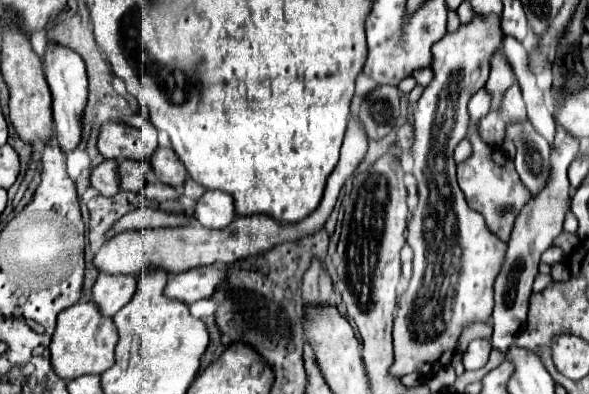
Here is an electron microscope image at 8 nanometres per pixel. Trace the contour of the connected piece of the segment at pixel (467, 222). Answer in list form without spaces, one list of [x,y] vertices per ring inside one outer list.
[[[497,16],[487,18],[473,18],[469,24],[459,26],[455,34],[445,34],[433,48],[433,80],[425,88],[423,96],[415,108],[415,142],[411,148],[415,166],[413,176],[417,178],[419,190],[419,204],[407,224],[407,242],[415,252],[413,258],[413,276],[409,282],[407,292],[399,300],[399,312],[395,316],[393,326],[393,346],[395,346],[395,362],[389,370],[391,376],[401,378],[405,374],[419,372],[429,376],[449,364],[451,352],[457,346],[457,340],[465,326],[487,322],[493,310],[493,282],[503,262],[505,244],[489,232],[483,216],[471,210],[463,198],[461,188],[455,180],[455,162],[453,162],[453,148],[467,136],[469,114],[467,102],[471,96],[481,90],[487,82],[489,74],[489,58],[501,44],[501,28]]]

